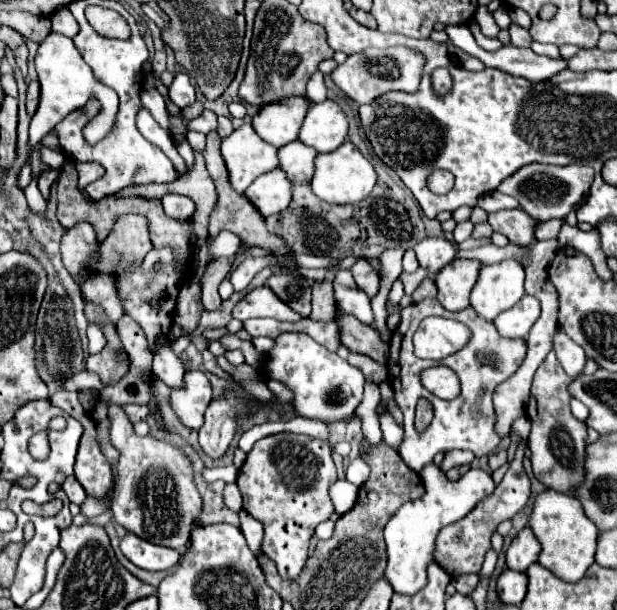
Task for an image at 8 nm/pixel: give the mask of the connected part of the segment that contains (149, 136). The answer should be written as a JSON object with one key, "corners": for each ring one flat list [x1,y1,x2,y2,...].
{"corners":[[141,109,141,111,139,111,139,115,137,115,137,129,139,129,139,133,141,133,147,141,161,145,163,153,173,161,177,173,181,173,181,175,187,173,185,161,183,161,183,157,177,153,177,149,175,149,175,145,173,145,173,139,171,139,169,133,153,119,153,115,151,115,147,109]]}

